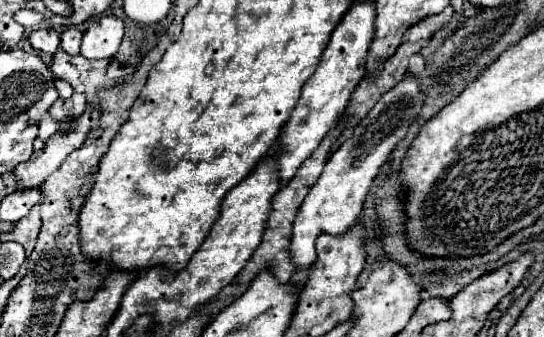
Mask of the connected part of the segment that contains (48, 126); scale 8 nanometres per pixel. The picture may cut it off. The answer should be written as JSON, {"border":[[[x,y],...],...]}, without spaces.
{"border":[[[47,116],[47,120],[43,120],[43,124],[39,124],[41,128],[39,128],[39,138],[41,140],[49,140],[51,136],[55,136],[57,134],[57,124],[55,124],[55,120],[51,118],[51,116]]]}

